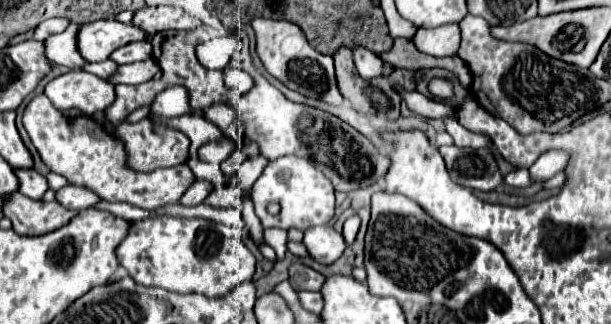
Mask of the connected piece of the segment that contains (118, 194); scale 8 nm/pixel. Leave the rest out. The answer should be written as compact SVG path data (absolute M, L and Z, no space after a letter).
M38 95L28 103L22 121L34 147L50 171L66 177L72 185L88 187L100 199L110 203L122 201L152 211L168 203L176 203L178 197L182 197L182 193L186 193L186 189L196 179L186 163L170 169L156 169L150 173L124 169L126 153L122 153L122 143L116 137L110 137L104 125L96 123L90 117L66 117L48 101L46 95Z

